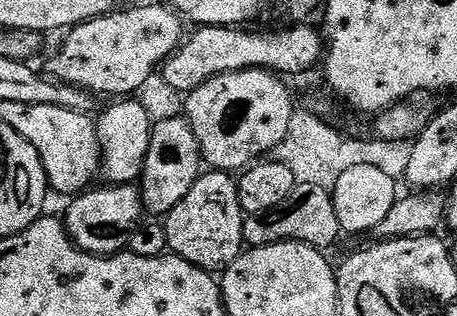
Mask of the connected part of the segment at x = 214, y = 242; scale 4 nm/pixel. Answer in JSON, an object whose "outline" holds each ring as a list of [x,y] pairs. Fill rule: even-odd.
{"outline":[[[226,171],[203,172],[188,195],[164,217],[169,252],[207,271],[225,270],[244,251],[243,216],[237,180]]]}

